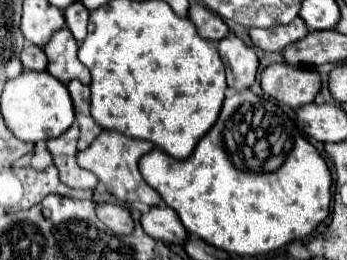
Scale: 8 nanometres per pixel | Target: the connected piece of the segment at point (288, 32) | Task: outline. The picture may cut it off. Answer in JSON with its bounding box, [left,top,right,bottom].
[249,17,309,51]

